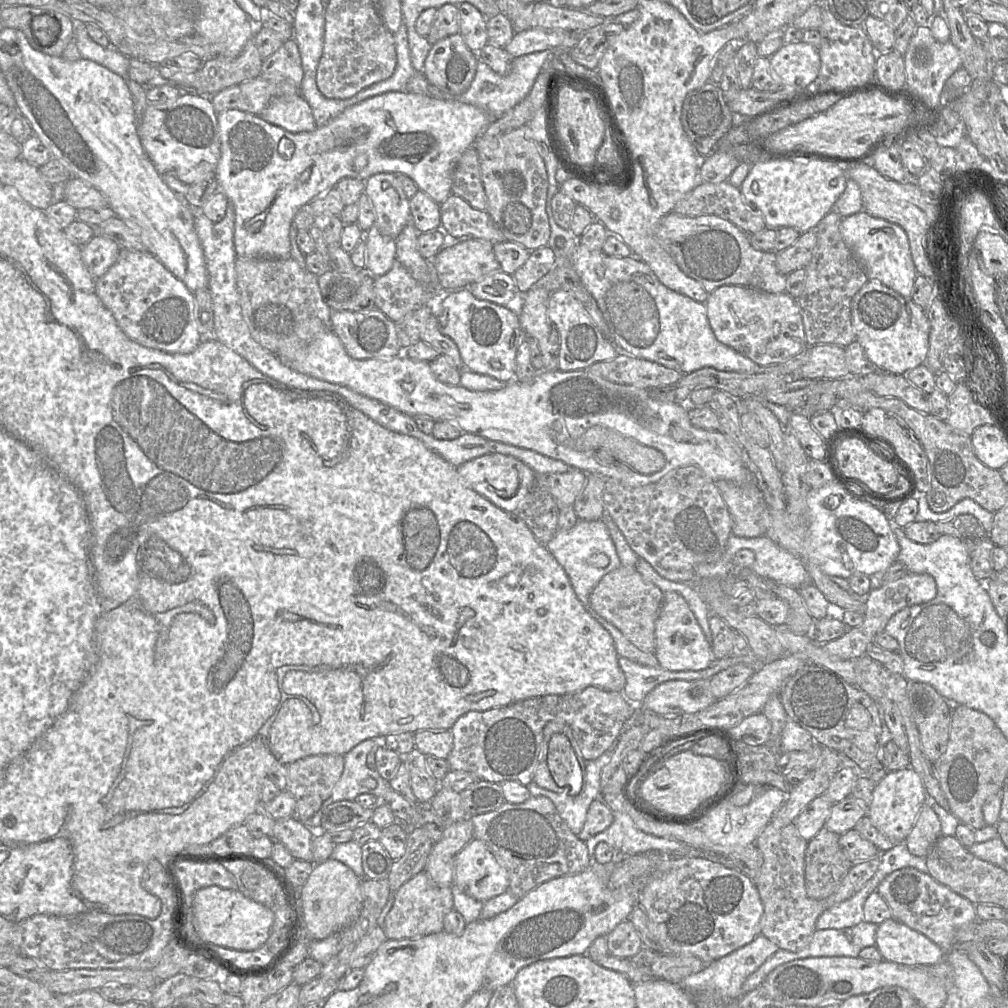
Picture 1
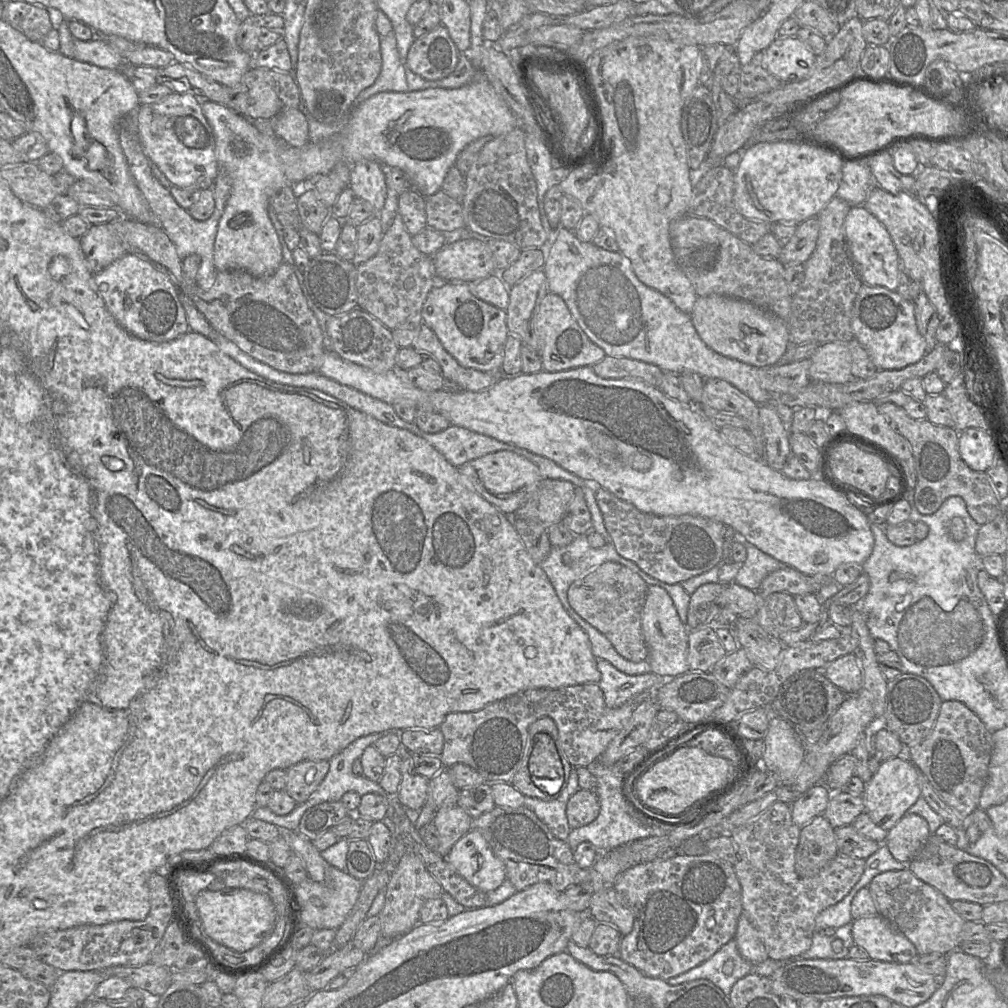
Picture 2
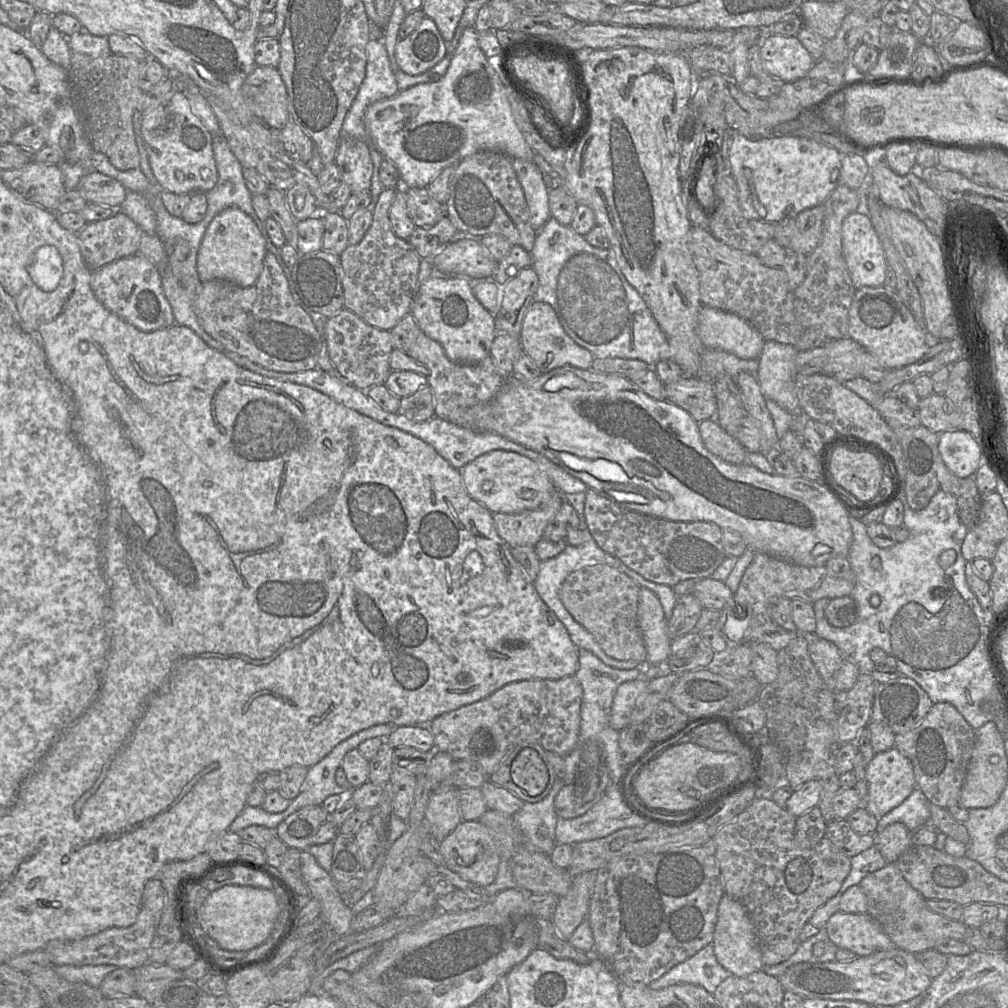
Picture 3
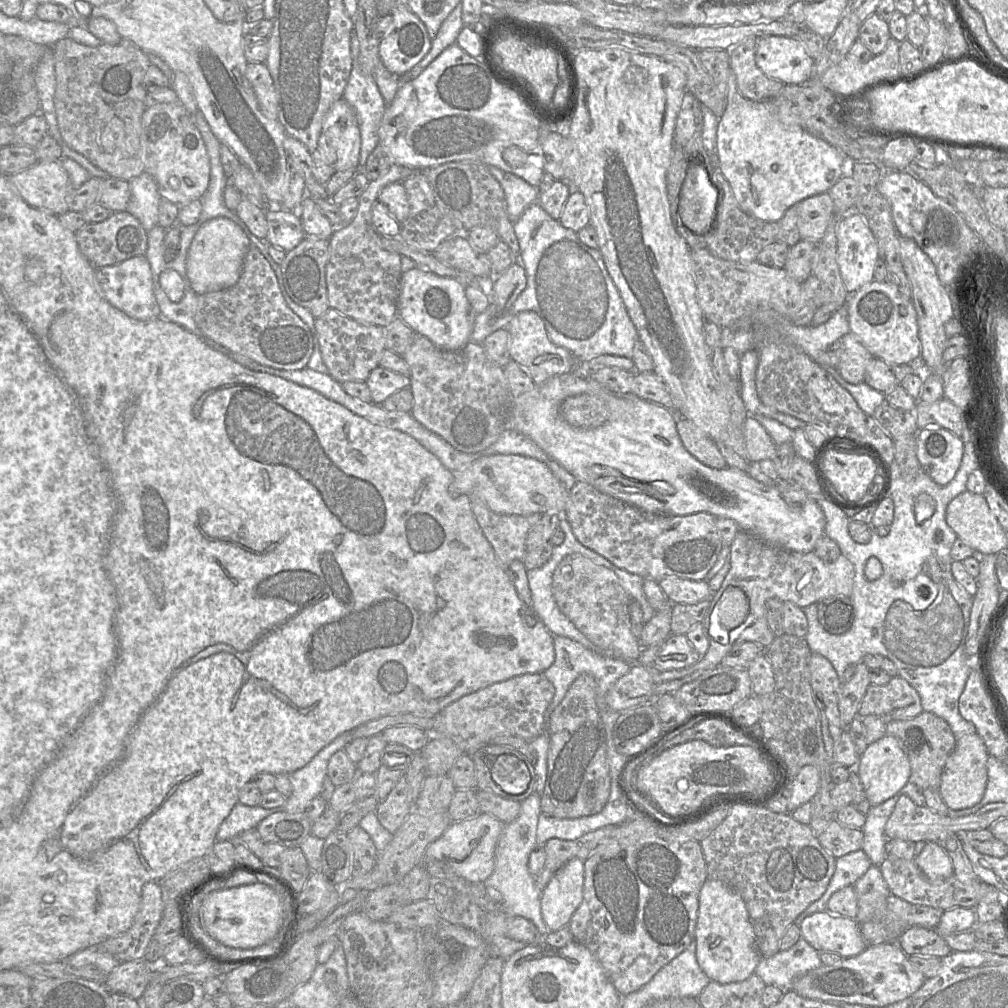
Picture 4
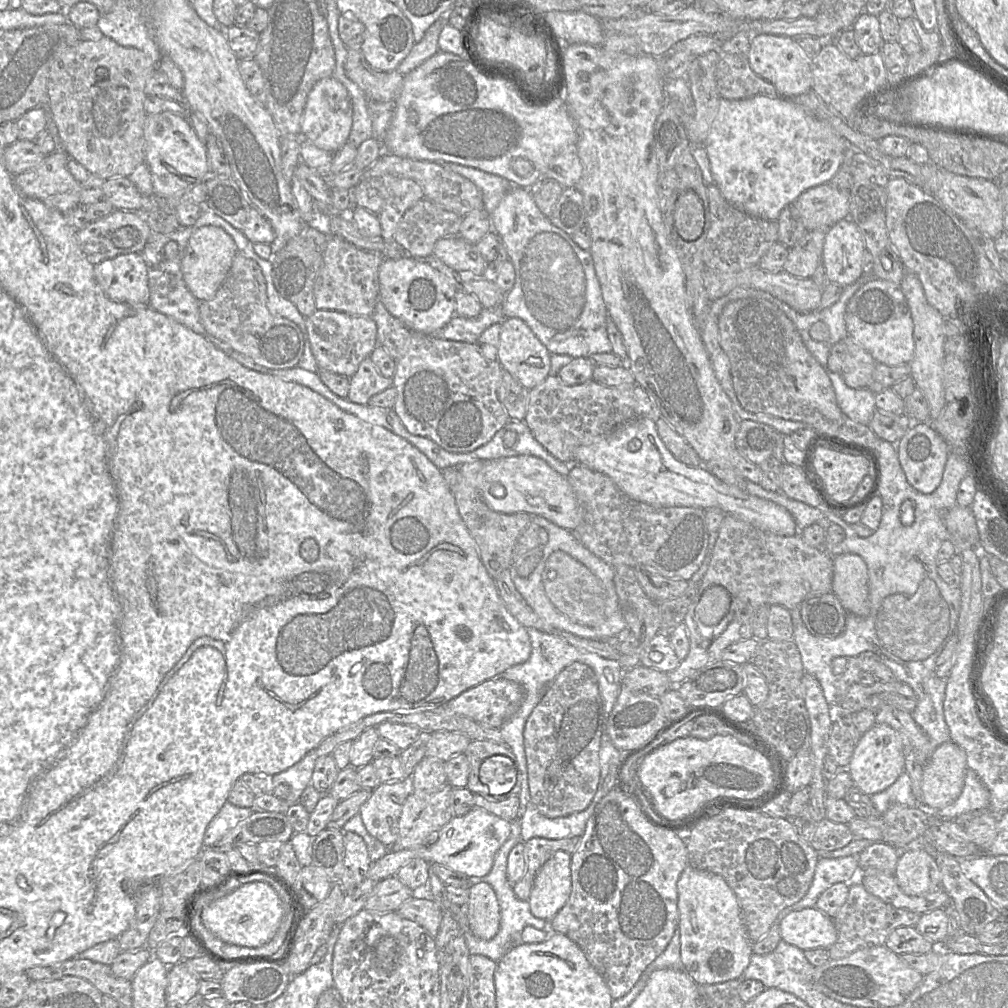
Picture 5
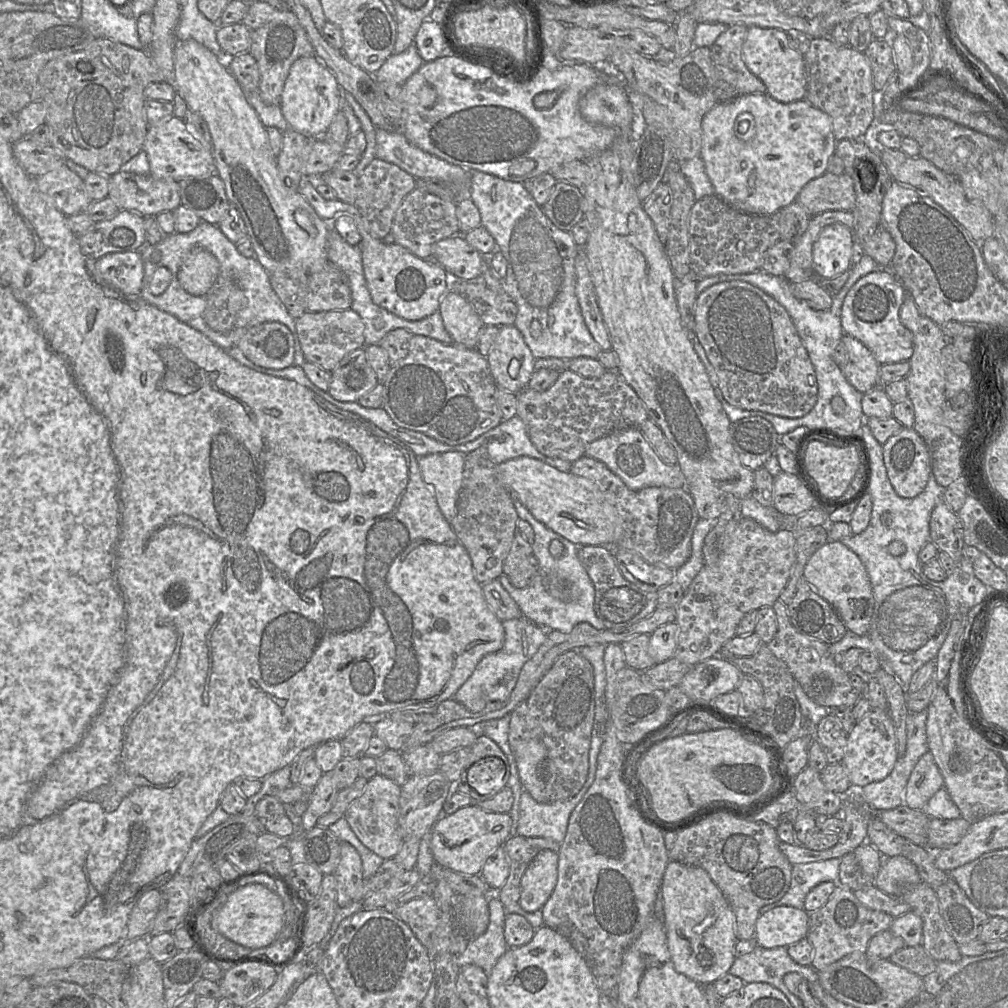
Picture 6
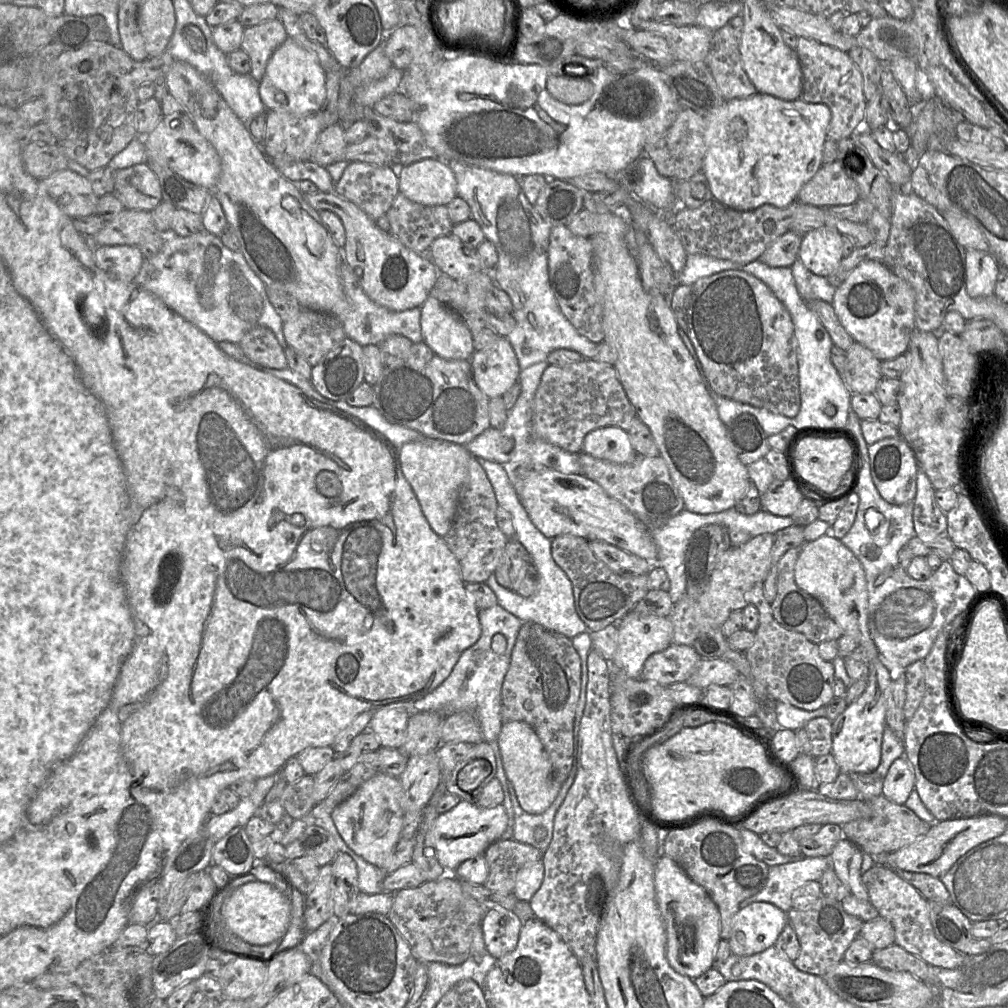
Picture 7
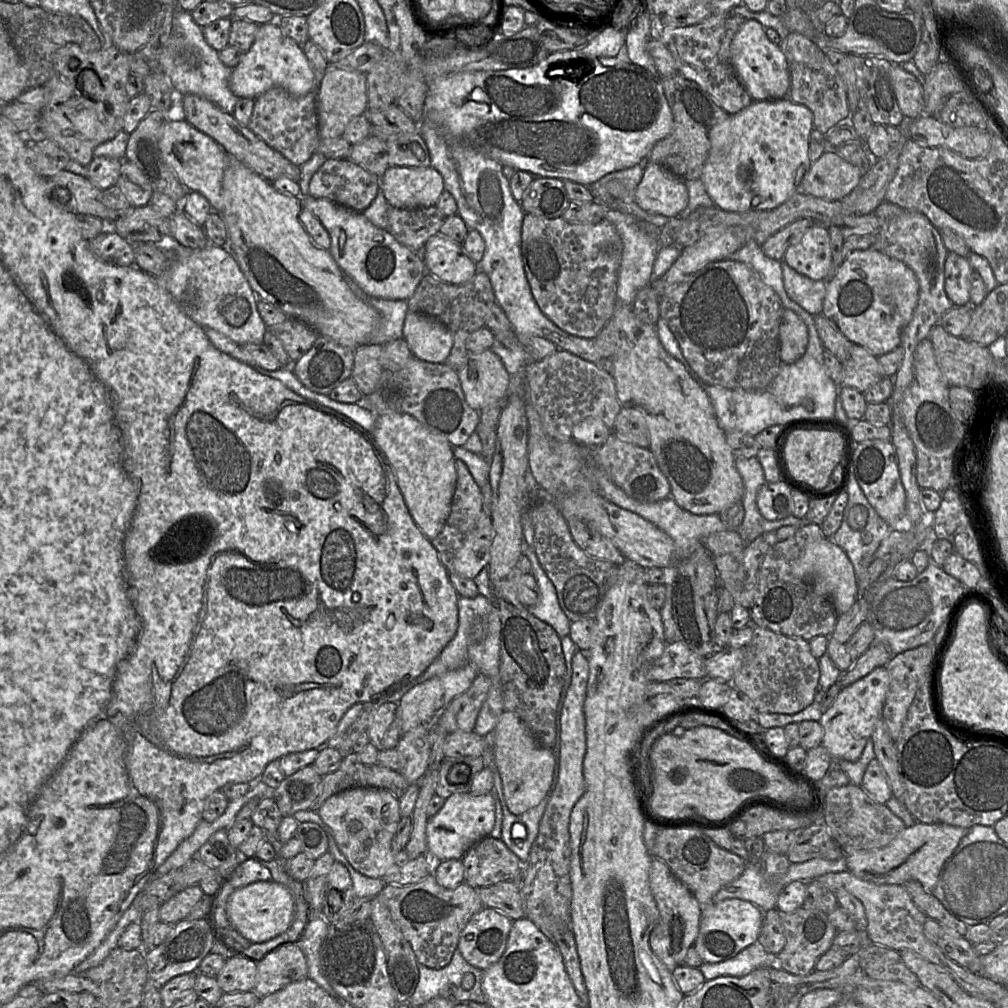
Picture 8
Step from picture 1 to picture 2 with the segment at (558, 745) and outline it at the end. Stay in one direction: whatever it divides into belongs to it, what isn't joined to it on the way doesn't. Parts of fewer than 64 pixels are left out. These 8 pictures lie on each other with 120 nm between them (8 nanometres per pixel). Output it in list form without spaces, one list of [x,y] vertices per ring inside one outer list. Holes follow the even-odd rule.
[[[547,733],[536,734],[535,739],[535,743],[531,739],[527,759],[531,780],[548,796],[561,793],[566,785],[565,772],[555,740]]]

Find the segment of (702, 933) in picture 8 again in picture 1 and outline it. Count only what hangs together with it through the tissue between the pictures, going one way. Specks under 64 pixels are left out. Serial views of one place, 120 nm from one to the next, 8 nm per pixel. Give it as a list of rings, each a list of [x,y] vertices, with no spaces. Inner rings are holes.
[[[892,918],[878,925],[875,947],[883,960],[904,966],[946,960],[946,954],[929,938]]]

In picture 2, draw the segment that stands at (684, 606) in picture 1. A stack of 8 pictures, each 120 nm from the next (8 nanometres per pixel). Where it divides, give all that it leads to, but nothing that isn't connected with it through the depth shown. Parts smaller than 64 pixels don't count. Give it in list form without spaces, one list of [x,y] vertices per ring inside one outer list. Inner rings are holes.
[[[649,585],[642,609],[642,632],[647,647],[647,660],[652,673],[660,676],[680,676],[689,671],[687,663],[689,630],[681,621],[677,609],[668,592]]]

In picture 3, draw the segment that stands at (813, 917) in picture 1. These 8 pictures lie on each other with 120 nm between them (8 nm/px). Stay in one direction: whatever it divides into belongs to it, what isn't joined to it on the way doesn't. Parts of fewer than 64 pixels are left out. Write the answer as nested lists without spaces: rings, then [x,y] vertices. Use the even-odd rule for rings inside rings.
[[[757,796],[732,821],[723,825],[713,837],[725,893],[740,902],[749,913],[756,930],[763,965],[787,960],[802,943],[799,935],[813,913],[841,889],[851,871],[851,860],[827,837],[815,846],[801,848],[796,842],[796,818],[778,806],[770,796]]]

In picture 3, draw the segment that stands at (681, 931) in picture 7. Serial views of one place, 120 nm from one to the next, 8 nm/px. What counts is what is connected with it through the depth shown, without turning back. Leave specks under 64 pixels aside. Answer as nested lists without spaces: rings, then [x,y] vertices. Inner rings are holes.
[[[728,894],[719,902],[711,945],[719,964],[733,976],[747,976],[764,966],[754,923],[745,907]]]

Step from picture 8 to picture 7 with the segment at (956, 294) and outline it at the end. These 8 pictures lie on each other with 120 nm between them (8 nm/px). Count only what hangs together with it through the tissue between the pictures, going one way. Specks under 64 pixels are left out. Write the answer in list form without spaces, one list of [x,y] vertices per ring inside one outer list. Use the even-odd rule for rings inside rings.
[[[966,250],[966,291],[971,298],[994,294],[1000,264],[989,251]]]

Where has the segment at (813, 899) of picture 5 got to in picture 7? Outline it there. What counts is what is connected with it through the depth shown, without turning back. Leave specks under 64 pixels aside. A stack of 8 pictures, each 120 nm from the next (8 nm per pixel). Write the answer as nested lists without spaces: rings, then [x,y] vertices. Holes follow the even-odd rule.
[[[796,857],[791,862],[770,866],[768,877],[762,889],[741,903],[741,908],[753,902],[766,902],[784,912],[792,909],[793,892],[809,881],[818,881],[829,867],[828,857]]]

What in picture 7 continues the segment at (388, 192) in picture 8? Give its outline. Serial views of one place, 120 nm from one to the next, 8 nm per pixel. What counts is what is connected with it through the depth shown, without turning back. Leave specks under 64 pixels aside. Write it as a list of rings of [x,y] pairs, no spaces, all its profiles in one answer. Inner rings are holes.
[[[426,159],[403,166],[398,172],[399,192],[426,205],[447,205],[457,196],[454,172],[441,159]]]

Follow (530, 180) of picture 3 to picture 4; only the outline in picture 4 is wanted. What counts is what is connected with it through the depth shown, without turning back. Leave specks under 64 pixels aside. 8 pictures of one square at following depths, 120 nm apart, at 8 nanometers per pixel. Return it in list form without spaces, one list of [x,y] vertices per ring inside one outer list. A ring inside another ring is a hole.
[[[487,167],[503,189],[508,217],[516,222],[531,204],[538,201],[538,189],[516,175]]]

